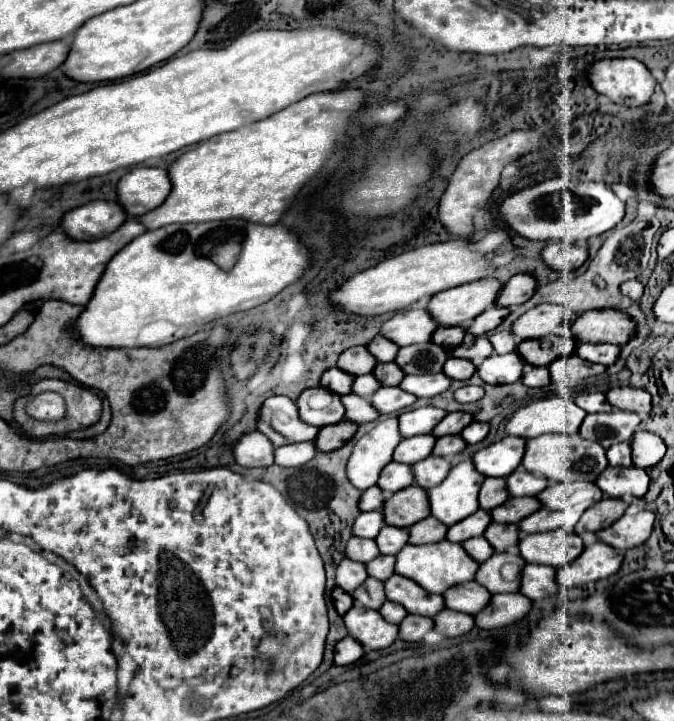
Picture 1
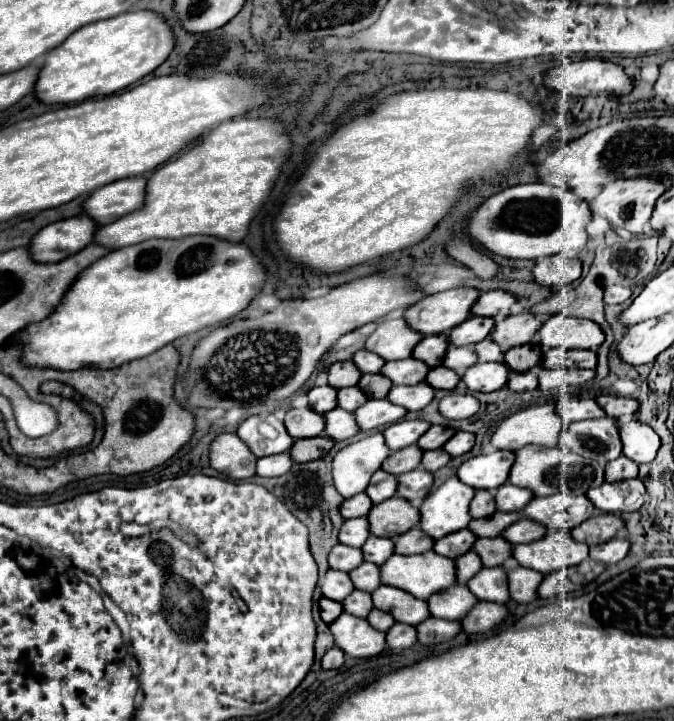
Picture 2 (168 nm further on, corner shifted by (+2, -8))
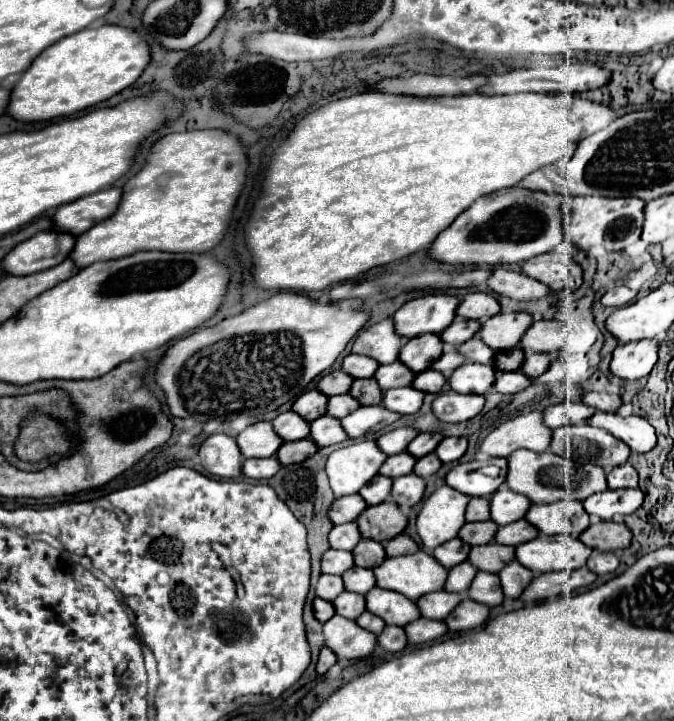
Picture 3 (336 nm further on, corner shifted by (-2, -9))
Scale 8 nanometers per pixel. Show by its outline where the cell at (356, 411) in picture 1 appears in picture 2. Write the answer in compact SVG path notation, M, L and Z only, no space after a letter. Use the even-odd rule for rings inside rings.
M341 408L325 412L325 436L331 440L347 440L359 432L355 416Z

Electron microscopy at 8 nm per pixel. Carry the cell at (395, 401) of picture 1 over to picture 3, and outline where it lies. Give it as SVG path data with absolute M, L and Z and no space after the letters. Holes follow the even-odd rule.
M375 405L375 407L359 407L357 411L353 411L351 415L347 415L341 423L343 429L347 431L349 437L357 439L357 437L365 437L367 433L377 433L381 429L385 429L387 425L395 423L401 415L395 411L385 409L383 405Z

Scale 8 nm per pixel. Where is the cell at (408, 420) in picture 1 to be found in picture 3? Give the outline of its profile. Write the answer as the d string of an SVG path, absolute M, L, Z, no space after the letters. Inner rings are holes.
M399 427L399 429L393 429L389 433L383 433L379 439L377 439L377 445L381 445L381 451L387 453L387 455L397 455L397 453L403 453L407 449L407 445L419 435L417 429L413 427Z

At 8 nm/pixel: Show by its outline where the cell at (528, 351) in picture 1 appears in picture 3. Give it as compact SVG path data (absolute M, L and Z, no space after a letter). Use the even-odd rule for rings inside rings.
M515 347L511 351L501 351L495 355L495 367L503 369L503 371L513 371L513 369L521 369L525 361L525 351Z

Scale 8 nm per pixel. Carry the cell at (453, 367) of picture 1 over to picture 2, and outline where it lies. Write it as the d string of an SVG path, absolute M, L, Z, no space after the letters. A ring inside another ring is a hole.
M437 366L429 370L429 376L425 378L425 382L431 384L431 388L435 390L453 390L459 382L459 376L453 374L453 370L445 368L445 366Z

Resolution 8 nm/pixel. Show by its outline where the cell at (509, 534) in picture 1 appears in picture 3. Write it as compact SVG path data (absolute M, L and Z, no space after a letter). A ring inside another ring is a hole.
M495 541L487 545L471 547L471 553L469 553L469 561L479 571L489 571L489 573L499 573L513 559L515 559L515 547L499 545Z

